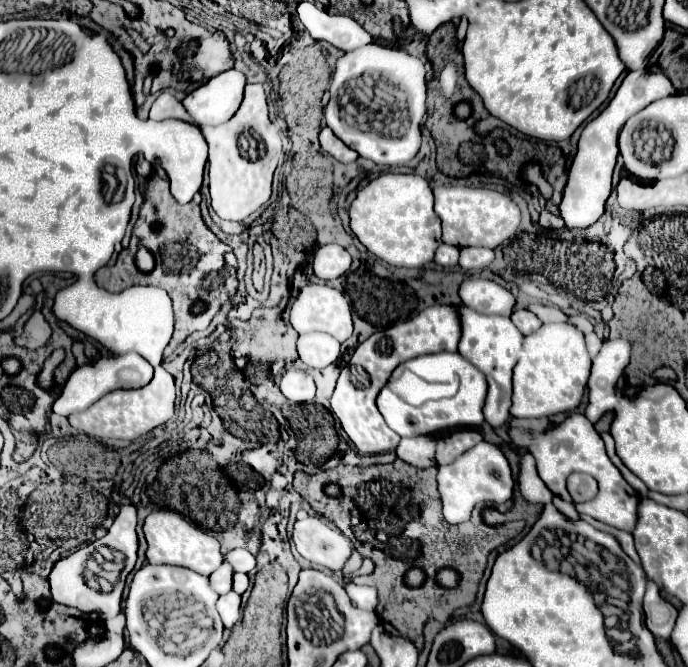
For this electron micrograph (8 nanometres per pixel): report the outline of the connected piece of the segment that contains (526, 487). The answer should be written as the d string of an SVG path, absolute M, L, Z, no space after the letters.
M521 455L519 459L519 491L527 503L551 503L553 495L543 485L535 469L535 459L531 455Z

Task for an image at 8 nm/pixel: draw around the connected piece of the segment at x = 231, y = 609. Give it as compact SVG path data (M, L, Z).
M229 591L227 595L221 595L217 599L217 611L223 619L223 625L231 629L241 619L241 595L235 591Z

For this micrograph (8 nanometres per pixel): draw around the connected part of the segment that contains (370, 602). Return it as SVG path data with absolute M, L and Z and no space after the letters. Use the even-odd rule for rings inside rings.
M345 583L345 591L349 595L349 599L365 609L365 611L375 611L377 605L377 589L375 587L367 587L367 585L355 585L355 583Z

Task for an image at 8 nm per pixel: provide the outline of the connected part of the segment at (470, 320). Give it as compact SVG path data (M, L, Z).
M459 305L457 311L461 313L461 341L459 341L459 355L465 357L469 363L473 363L485 377L487 377L487 401L483 407L485 421L499 429L509 423L509 407L511 407L511 369L515 367L519 353L523 349L523 335L517 331L517 327L509 321L509 317L501 315L483 315L467 305Z

